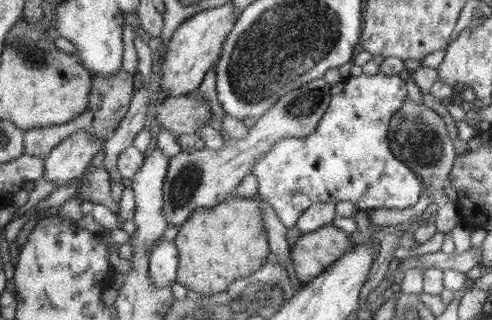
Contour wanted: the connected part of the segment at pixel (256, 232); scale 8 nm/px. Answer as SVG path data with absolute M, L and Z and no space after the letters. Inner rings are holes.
M234 194L212 208L197 209L179 227L173 239L178 246L177 281L202 296L214 296L227 291L230 284L252 275L266 264L270 253L268 235L258 199Z

